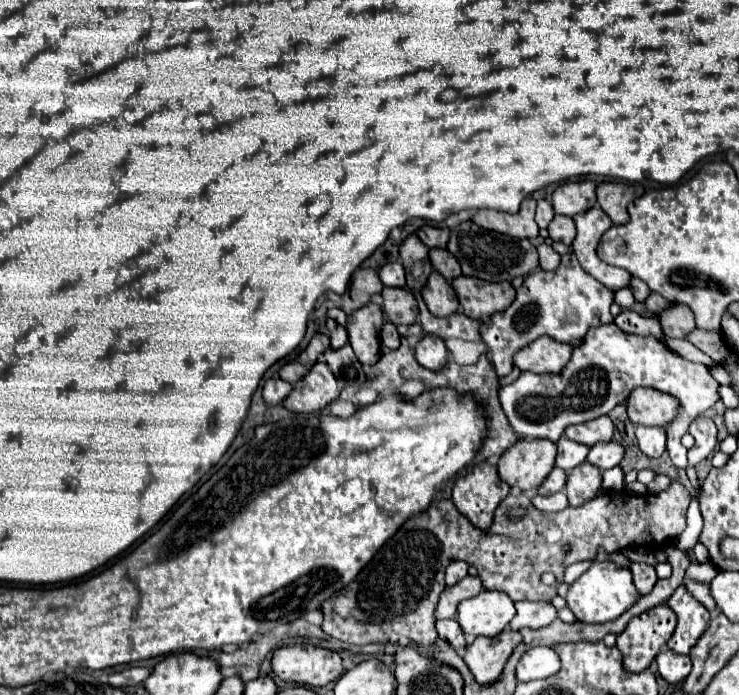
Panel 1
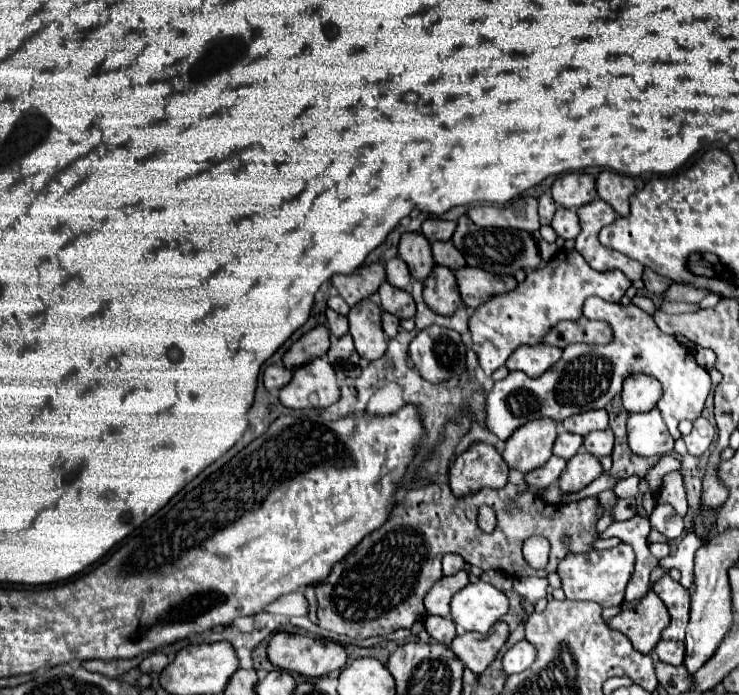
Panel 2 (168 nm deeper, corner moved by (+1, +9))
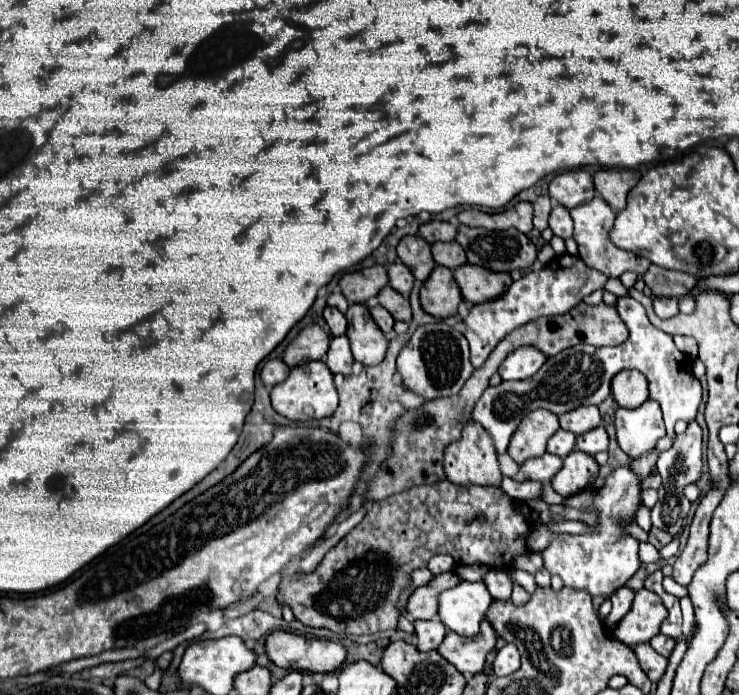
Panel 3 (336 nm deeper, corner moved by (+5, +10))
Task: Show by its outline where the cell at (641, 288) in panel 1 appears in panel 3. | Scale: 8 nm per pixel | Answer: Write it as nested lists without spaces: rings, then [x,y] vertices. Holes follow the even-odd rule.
[[[651,264],[649,270],[643,274],[645,284],[651,288],[653,296],[669,296],[669,298],[681,298],[687,296],[695,286],[695,276],[677,272],[677,270],[665,270],[661,266]]]

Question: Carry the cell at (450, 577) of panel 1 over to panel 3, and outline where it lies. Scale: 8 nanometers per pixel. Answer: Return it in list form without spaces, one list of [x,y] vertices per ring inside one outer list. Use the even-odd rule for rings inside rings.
[[[439,554],[439,556],[433,556],[427,564],[427,568],[433,572],[433,574],[441,574],[441,572],[449,572],[455,568],[455,560],[451,556],[445,556],[445,554]]]

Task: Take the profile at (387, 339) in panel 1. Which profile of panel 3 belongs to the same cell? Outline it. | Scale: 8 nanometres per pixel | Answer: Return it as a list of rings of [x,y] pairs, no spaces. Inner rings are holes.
[[[375,306],[375,308],[371,308],[371,314],[373,314],[373,320],[377,322],[377,326],[379,326],[385,334],[389,334],[389,332],[393,330],[395,320],[393,320],[393,316],[391,316],[383,306]]]

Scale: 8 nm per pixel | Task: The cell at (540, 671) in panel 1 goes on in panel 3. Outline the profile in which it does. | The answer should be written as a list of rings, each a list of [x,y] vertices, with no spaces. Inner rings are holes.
[[[505,644],[497,656],[495,656],[495,662],[493,662],[493,672],[497,676],[509,676],[513,674],[515,670],[519,670],[519,650],[517,646],[513,644]]]

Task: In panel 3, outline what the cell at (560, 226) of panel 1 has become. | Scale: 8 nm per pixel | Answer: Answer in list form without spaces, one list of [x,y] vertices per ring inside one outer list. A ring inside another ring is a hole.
[[[553,206],[551,216],[549,216],[549,228],[553,230],[555,236],[559,238],[571,238],[573,236],[573,218],[565,206]]]

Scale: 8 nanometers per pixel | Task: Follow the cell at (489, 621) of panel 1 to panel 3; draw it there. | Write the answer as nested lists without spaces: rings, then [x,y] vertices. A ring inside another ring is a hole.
[[[459,582],[439,596],[439,616],[448,632],[473,636],[493,602],[487,586],[479,582]]]

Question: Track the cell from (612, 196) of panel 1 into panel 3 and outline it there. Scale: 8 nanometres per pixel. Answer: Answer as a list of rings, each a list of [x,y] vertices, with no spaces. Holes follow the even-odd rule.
[[[599,170],[595,172],[595,190],[615,212],[621,212],[625,208],[627,194],[637,182],[639,182],[637,170]]]

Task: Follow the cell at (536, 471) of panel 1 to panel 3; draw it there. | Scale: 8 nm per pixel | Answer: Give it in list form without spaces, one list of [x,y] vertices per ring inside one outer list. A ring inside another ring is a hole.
[[[533,410],[529,412],[515,434],[511,436],[507,454],[517,462],[523,464],[529,458],[539,458],[545,454],[547,440],[559,430],[559,420],[549,410]]]

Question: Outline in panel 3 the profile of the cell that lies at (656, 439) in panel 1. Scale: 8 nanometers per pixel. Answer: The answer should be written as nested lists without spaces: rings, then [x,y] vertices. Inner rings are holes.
[[[647,400],[635,410],[619,408],[615,412],[615,428],[621,450],[631,458],[651,452],[657,440],[665,436],[661,408],[655,400]]]

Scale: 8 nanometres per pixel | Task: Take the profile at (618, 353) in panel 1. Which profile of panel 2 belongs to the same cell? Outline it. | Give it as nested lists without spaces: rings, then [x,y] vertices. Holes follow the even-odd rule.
[[[591,296],[585,300],[583,315],[589,319],[607,321],[613,327],[615,339],[609,345],[597,345],[595,353],[581,353],[581,345],[565,347],[563,357],[537,379],[513,371],[503,381],[497,381],[485,399],[487,431],[493,433],[497,439],[507,441],[513,431],[527,421],[539,417],[563,421],[583,411],[603,409],[621,391],[621,383],[627,375],[645,373],[655,377],[663,385],[663,395],[657,407],[663,413],[671,435],[679,439],[679,421],[695,421],[705,407],[705,399],[711,391],[709,373],[697,365],[693,353],[687,347],[677,343],[673,335],[663,333],[655,325],[653,317],[633,303],[623,307],[619,303],[607,303],[603,299],[597,299],[597,296]]]

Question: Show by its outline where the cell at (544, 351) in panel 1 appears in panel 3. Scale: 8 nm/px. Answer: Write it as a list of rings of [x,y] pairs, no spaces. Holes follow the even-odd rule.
[[[523,346],[513,350],[503,364],[499,366],[499,374],[503,380],[527,380],[533,374],[539,372],[539,368],[545,364],[547,356],[531,346]]]

